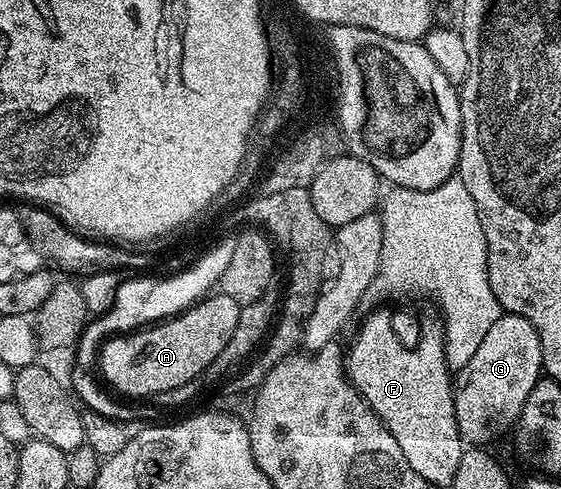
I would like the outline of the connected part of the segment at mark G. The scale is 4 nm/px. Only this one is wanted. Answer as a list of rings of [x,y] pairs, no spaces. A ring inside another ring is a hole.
[[[507,312],[484,334],[476,354],[472,354],[468,366],[457,369],[454,381],[454,409],[456,410],[456,426],[460,430],[463,441],[470,446],[482,446],[486,439],[494,432],[494,423],[503,416],[510,422],[517,421],[520,410],[532,394],[539,380],[543,379],[544,369],[542,367],[542,347],[540,346],[540,334],[528,318],[520,318],[516,314]]]

